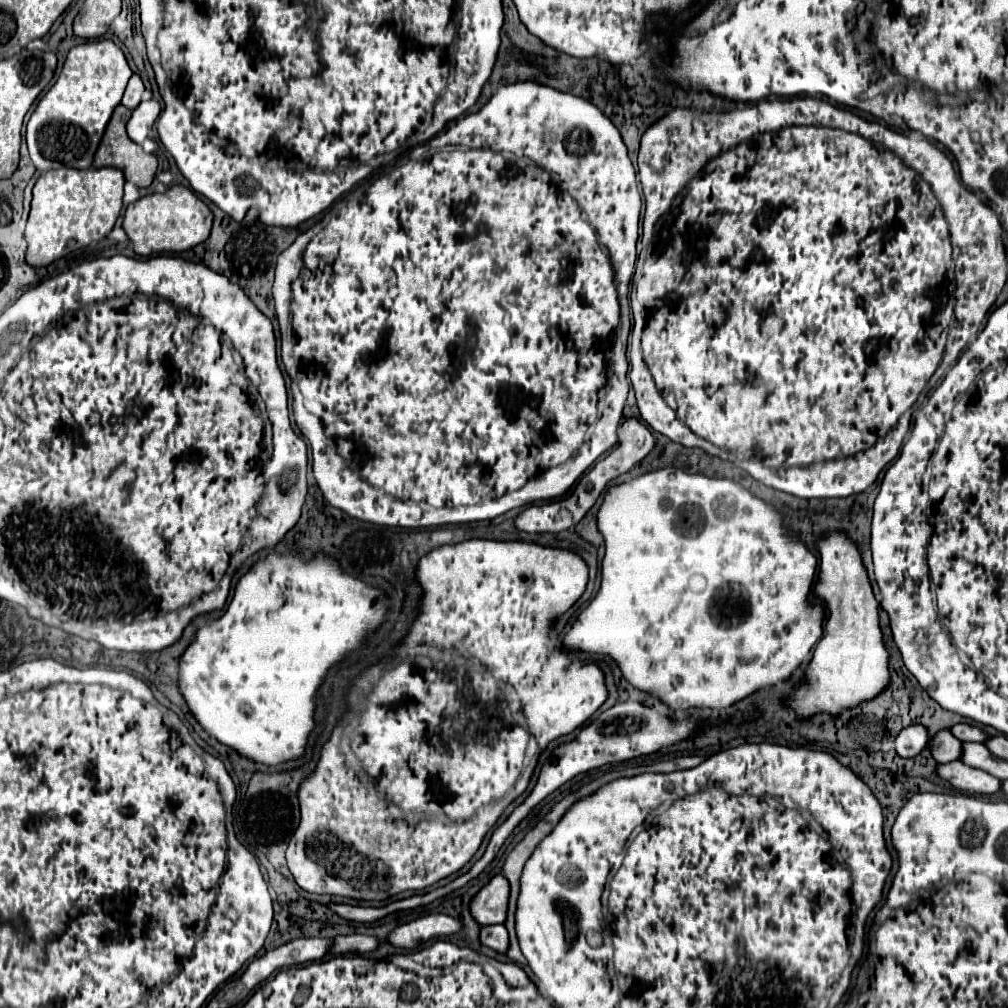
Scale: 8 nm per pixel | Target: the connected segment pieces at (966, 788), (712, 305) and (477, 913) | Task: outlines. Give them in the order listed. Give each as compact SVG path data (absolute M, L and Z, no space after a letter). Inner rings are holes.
M949 762L949 764L939 764L937 772L941 778L949 780L955 788L971 794L995 794L1001 790L1003 780L991 776L985 770L971 768L963 762Z
M811 96L793 98L793 100L761 100L749 108L743 110L737 108L725 114L715 114L715 112L701 114L689 108L675 108L643 134L641 148L639 148L639 182L643 186L643 196L645 196L645 216L643 216L643 250L638 254L637 268L630 284L630 307L634 324L629 340L629 362L631 362L629 380L637 396L639 412L653 430L657 430L659 434L671 438L673 442L685 448L703 448L711 456L715 456L719 448L726 450L728 460L736 461L734 463L738 463L738 467L749 474L753 480L759 480L767 488L775 488L793 494L797 498L845 498L863 492L877 480L879 472L899 454L903 438L909 432L913 409L907 410L907 408L911 408L911 404L917 400L919 392L925 388L925 384L937 370L937 364L941 362L937 370L937 376L941 376L941 370L943 372L949 370L957 362L959 354L965 350L969 340L979 334L985 314L995 304L1007 280L1007 258L1003 248L1003 230L1001 230L999 216L989 206L985 206L975 192L965 188L959 172L953 168L953 162L947 158L943 150L925 144L929 142L917 140L907 134L899 134L879 122L867 122L849 110L841 110L829 102L815 100ZM793 124L801 124L809 128L785 128Z
M497 874L473 900L471 914L481 924L503 924L509 904L509 882L505 876Z

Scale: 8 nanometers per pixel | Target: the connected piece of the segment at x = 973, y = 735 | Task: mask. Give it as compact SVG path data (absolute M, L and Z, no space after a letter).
M957 724L951 728L951 732L961 742L987 742L989 740L989 736L985 732L981 732L977 726L969 726L969 724Z

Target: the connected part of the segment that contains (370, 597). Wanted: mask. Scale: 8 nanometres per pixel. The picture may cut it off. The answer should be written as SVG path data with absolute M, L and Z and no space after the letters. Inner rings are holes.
M269 554L265 560L257 562L239 580L239 584L235 588L235 596L233 596L229 608L225 610L225 614L219 620L199 628L195 642L181 656L181 668L179 668L179 688L181 688L181 694L185 696L189 708L195 714L195 718L199 720L199 724L209 734L213 734L219 742L223 742L225 746L237 750L241 756L247 756L247 758L251 758L255 762L263 762L263 764L269 764L269 766L285 762L285 760L295 760L295 758L303 756L305 744L307 744L307 736L313 730L313 696L315 696L317 688L321 686L323 678L333 668L333 664L339 662L349 652L361 648L365 644L365 636L371 630L375 630L385 620L387 608L385 608L381 598L383 598L383 594L379 590L371 588L369 584L365 584L359 578L343 574L339 570L339 564L335 560L323 556L323 554L317 554L311 560L305 560L301 554Z

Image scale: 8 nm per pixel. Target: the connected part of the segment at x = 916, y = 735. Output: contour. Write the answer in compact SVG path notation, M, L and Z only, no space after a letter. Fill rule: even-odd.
M911 724L899 732L895 738L895 750L901 758L915 758L929 742L927 728L921 724Z

